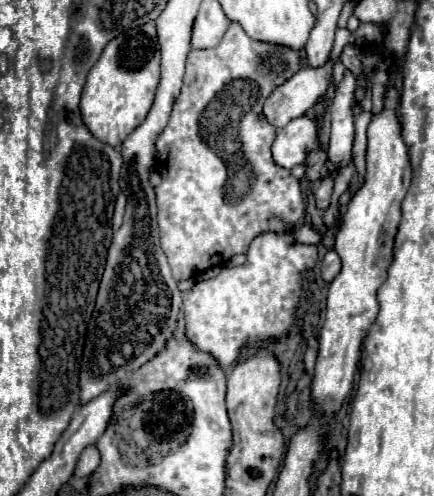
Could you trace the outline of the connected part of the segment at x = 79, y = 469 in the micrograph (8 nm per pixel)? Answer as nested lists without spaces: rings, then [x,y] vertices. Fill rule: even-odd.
[[[90,445],[88,449],[78,457],[74,475],[76,475],[76,477],[88,477],[88,475],[98,467],[98,463],[100,463],[100,453],[98,453],[95,445]]]

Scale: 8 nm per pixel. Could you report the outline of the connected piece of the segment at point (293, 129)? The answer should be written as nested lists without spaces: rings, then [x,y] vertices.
[[[296,117],[284,129],[278,131],[278,137],[272,145],[274,161],[282,167],[294,167],[308,157],[308,149],[316,145],[318,129],[316,119],[312,117]]]

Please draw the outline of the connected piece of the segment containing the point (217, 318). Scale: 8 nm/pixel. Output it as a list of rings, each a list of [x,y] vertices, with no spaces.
[[[294,231],[286,233],[260,233],[248,253],[246,263],[238,267],[224,267],[216,277],[208,281],[196,283],[184,297],[184,321],[188,339],[202,351],[212,353],[218,363],[228,369],[240,357],[240,351],[246,347],[256,345],[264,339],[278,339],[286,335],[296,319],[296,309],[302,297],[302,279],[306,271],[310,271],[318,263],[318,249],[316,245],[302,245],[294,239]]]

